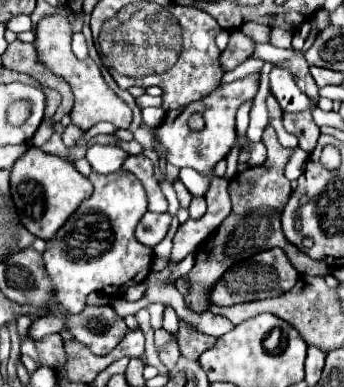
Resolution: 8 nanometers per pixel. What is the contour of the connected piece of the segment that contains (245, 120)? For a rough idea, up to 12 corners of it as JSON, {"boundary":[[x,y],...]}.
{"boundary":[[253,99],[237,111],[236,131],[239,136],[247,132]]}

